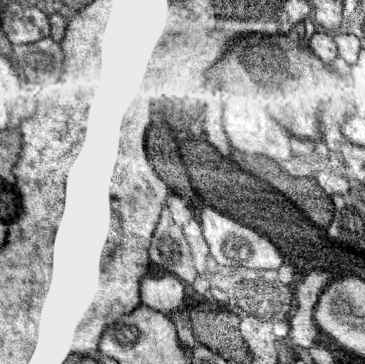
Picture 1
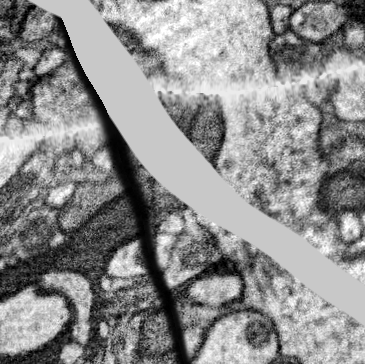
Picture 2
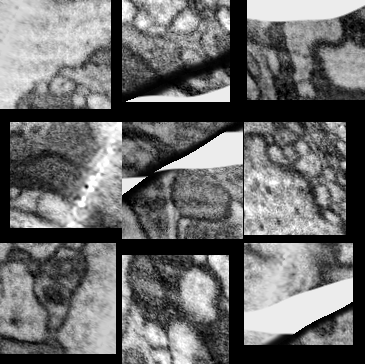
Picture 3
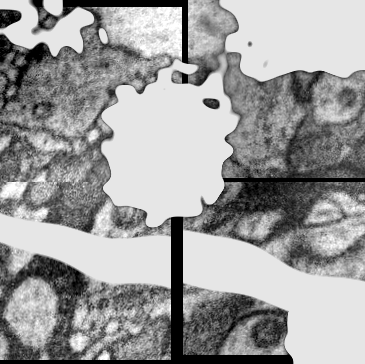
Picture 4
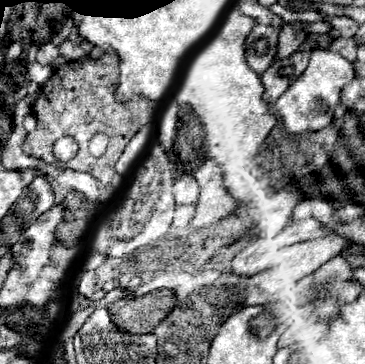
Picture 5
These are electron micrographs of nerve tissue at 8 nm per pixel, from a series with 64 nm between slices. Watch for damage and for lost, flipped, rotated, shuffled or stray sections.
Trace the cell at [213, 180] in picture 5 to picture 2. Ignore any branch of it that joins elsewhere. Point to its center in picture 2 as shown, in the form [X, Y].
[198, 255]

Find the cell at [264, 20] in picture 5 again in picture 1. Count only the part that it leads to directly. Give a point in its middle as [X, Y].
[58, 24]

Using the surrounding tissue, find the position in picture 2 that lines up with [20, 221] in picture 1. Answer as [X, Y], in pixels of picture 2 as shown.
[330, 211]

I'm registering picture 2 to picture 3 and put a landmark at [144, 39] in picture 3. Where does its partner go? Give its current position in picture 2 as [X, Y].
[103, 185]

